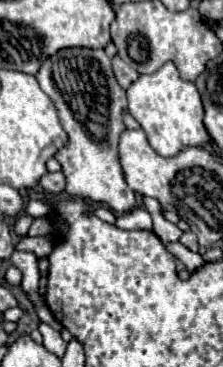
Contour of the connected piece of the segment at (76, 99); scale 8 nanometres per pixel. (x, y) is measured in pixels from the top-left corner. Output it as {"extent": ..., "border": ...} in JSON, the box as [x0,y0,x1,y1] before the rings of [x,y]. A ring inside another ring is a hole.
{"extent":[36,48,136,214],"border":[[[102,48],[58,50],[42,62],[36,78],[54,102],[62,128],[68,134],[68,144],[54,154],[66,176],[66,192],[74,198],[104,202],[116,214],[130,212],[136,206],[136,200],[118,164],[118,136],[126,130],[122,122],[126,90],[116,82],[106,52]]]}

